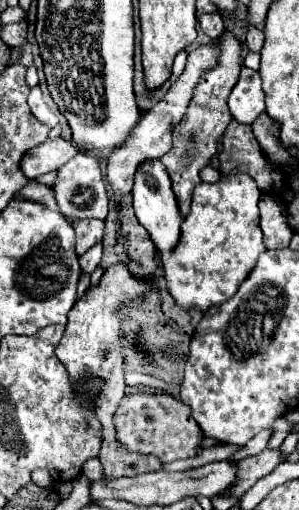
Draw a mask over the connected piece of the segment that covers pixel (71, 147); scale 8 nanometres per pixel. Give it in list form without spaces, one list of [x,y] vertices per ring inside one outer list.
[[[62,137],[56,139],[48,139],[42,145],[30,149],[24,159],[22,159],[22,171],[28,179],[34,179],[42,173],[50,173],[54,169],[58,169],[60,165],[64,165],[66,161],[70,161],[76,153],[80,153],[82,149],[78,149],[74,143],[64,141]]]

